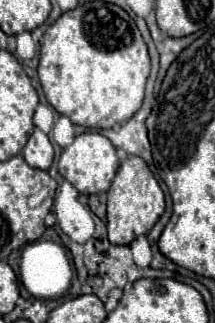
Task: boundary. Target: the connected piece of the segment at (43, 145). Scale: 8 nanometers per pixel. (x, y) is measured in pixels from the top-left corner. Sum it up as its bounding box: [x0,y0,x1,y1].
[22,127,54,169]

